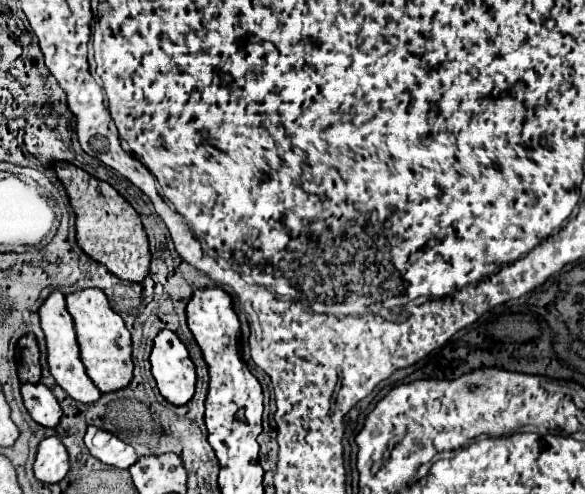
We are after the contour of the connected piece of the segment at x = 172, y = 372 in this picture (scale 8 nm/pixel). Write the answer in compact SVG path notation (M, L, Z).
M162 330L156 336L150 364L158 390L170 404L184 406L194 396L196 370L186 346L174 332Z

